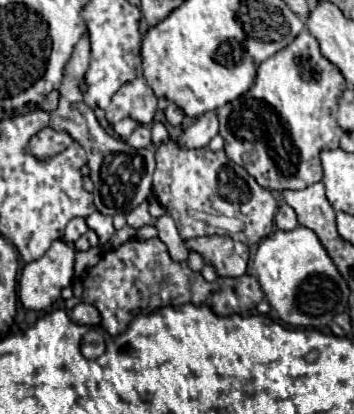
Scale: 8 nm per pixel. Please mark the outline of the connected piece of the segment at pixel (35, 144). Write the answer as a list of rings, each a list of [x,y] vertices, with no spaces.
[[[43,127],[37,135],[33,135],[27,143],[27,153],[45,161],[53,155],[59,155],[73,143],[71,135],[65,131],[53,131],[51,127]]]

